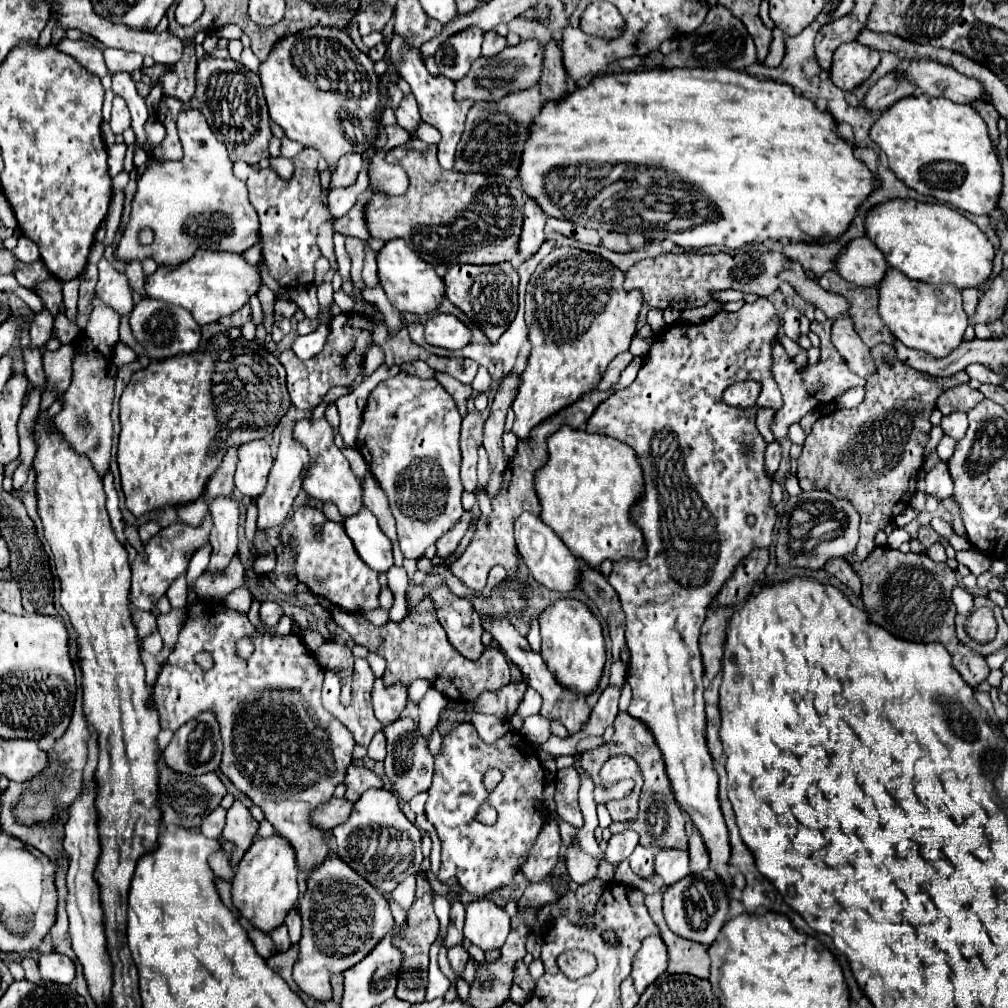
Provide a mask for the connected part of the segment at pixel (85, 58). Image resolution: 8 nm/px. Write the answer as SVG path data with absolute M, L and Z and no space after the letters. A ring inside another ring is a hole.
M63 38L57 48L61 52L67 52L69 56L75 56L75 60L79 60L89 72L97 74L99 78L103 76L109 76L109 68L105 64L105 58L103 58L103 50L99 50L97 46L93 46L91 42L87 40L69 40L69 38Z

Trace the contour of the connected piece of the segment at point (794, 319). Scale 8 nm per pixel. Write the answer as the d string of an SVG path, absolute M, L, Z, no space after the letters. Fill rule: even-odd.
M787 310L781 320L783 320L783 328L785 328L785 334L791 338L791 340L799 340L801 332L799 332L799 312L797 310Z

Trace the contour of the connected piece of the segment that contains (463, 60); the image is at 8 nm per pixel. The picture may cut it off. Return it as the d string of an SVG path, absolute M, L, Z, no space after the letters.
M471 26L449 36L435 52L439 74L451 80L463 78L469 72L471 62L481 56L481 42L483 30L477 26Z

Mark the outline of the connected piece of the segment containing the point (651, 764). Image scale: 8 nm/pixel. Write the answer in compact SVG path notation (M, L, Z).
M619 712L615 718L615 734L611 742L605 742L599 748L593 748L583 754L583 768L591 774L591 778L597 778L597 772L601 770L605 758L627 754L631 756L643 774L643 788L639 796L639 814L635 820L629 822L629 828L633 828L641 838L639 844L643 846L661 846L661 848L687 848L687 836L685 836L685 820L681 816L681 810L677 808L677 800L671 790L671 782L665 770L665 762L661 756L661 750L651 734L651 730L637 718L629 716L627 712Z

